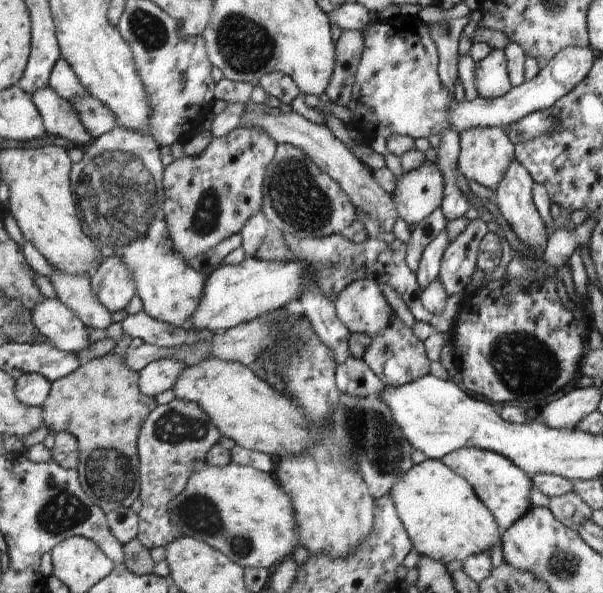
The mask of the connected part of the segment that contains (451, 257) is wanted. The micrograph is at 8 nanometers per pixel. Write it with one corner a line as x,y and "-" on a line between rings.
472,220
446,248
438,278
448,296
464,295
472,275
478,269
478,246
489,233
484,220

